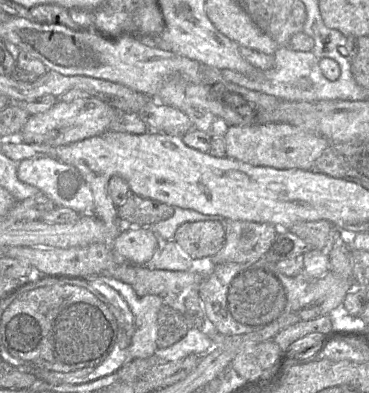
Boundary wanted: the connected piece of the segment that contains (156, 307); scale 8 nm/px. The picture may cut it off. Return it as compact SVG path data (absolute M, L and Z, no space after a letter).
M90 276L96 284L105 284L117 290L129 305L134 316L135 331L129 347L132 359L152 357L157 346L157 317L166 299L159 295L139 295L135 289L110 276Z

